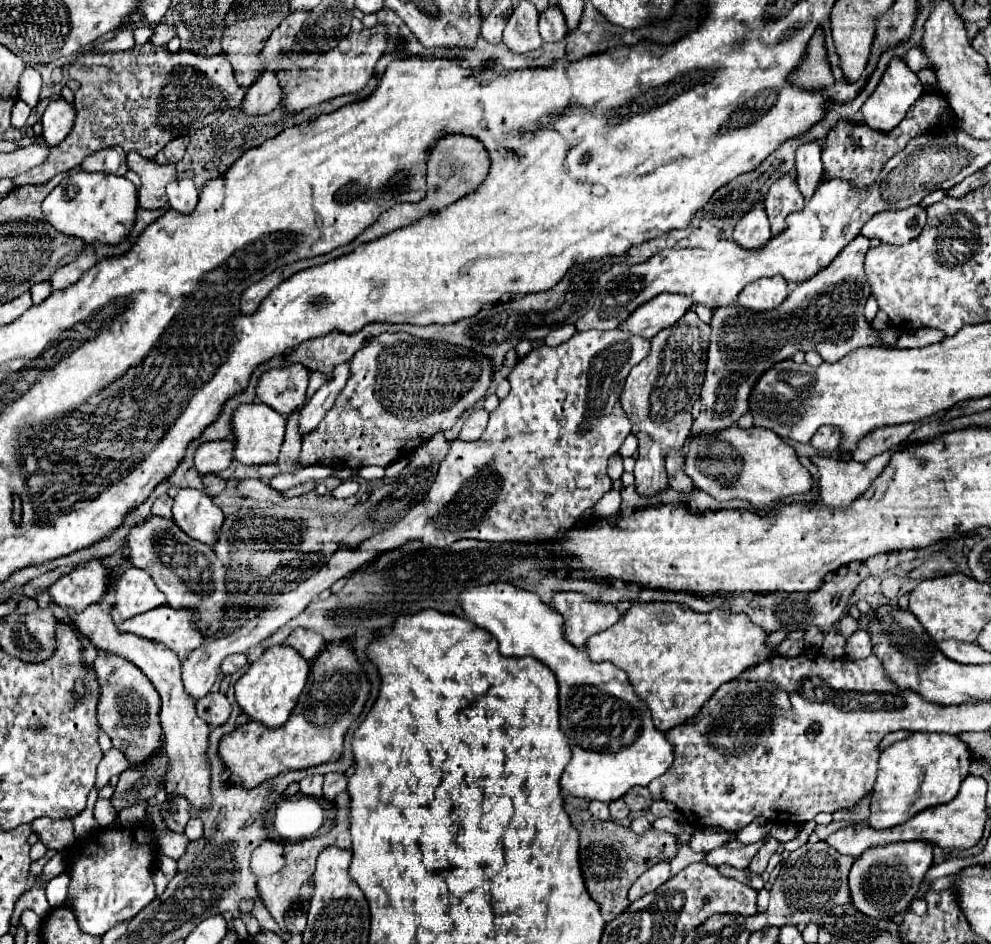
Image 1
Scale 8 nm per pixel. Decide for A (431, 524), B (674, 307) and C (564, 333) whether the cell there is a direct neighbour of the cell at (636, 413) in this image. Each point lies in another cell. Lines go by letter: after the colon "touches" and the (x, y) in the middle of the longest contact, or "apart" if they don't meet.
A: touches (624, 384)
B: touches (672, 324)
C: apart

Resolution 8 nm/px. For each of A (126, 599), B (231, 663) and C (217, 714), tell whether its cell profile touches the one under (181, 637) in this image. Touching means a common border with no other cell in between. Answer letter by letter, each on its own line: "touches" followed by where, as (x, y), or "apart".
A: touches (146, 611)
B: apart
C: apart

